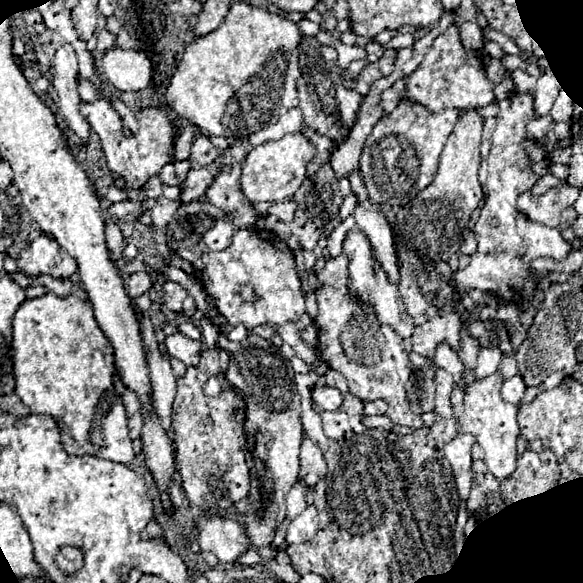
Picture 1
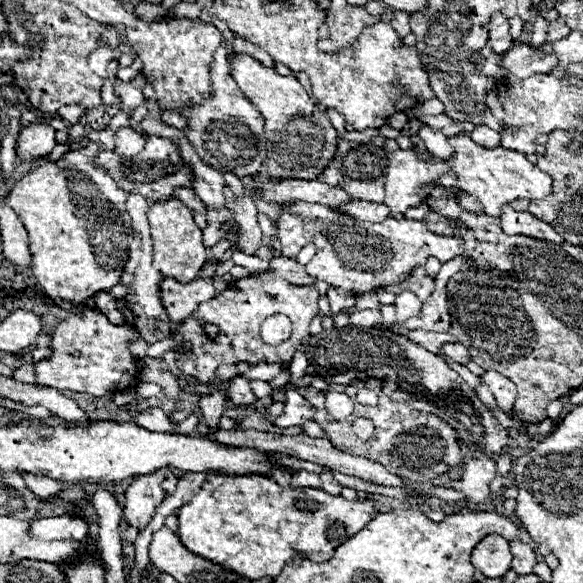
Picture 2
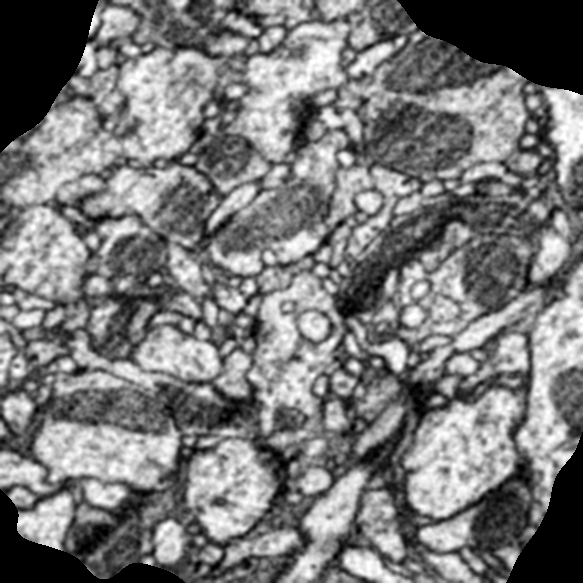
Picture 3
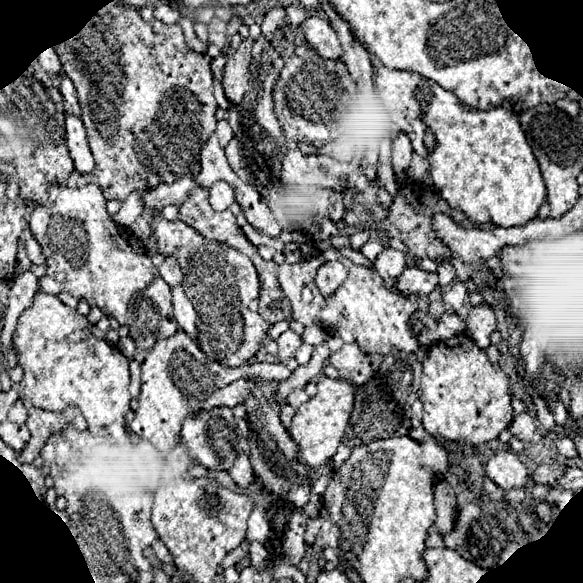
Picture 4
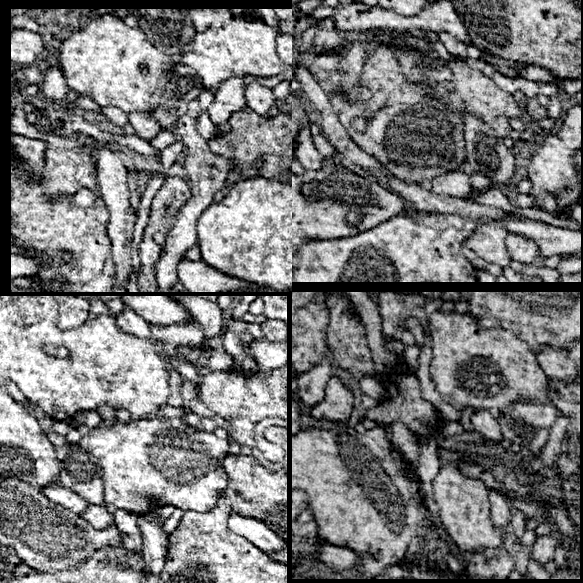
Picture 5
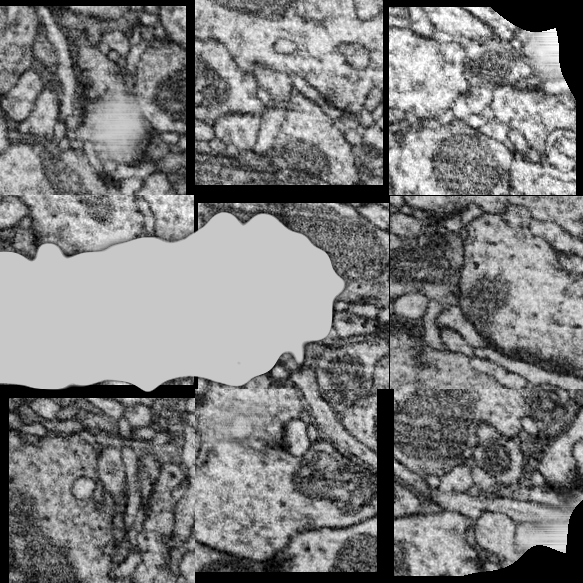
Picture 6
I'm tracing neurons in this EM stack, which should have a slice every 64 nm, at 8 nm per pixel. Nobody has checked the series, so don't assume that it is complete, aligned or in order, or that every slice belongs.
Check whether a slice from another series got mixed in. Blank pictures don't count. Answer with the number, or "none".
none

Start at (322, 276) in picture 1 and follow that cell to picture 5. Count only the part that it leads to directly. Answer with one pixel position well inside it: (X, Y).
(48, 538)

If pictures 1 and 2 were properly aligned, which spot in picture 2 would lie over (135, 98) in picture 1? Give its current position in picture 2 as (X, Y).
(47, 338)

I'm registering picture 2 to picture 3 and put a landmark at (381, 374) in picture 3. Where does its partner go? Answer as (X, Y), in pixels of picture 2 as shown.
(273, 412)

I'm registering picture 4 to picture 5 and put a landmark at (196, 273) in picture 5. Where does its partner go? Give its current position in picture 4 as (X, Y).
(558, 191)

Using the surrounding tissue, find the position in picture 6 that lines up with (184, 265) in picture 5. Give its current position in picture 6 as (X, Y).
(183, 557)

